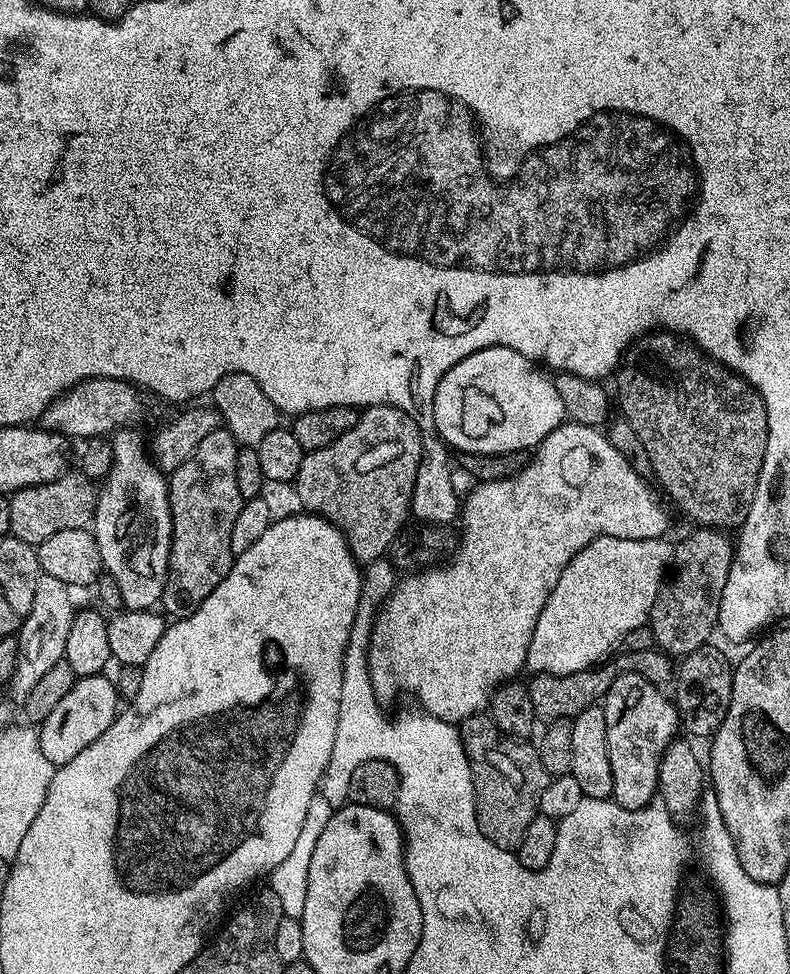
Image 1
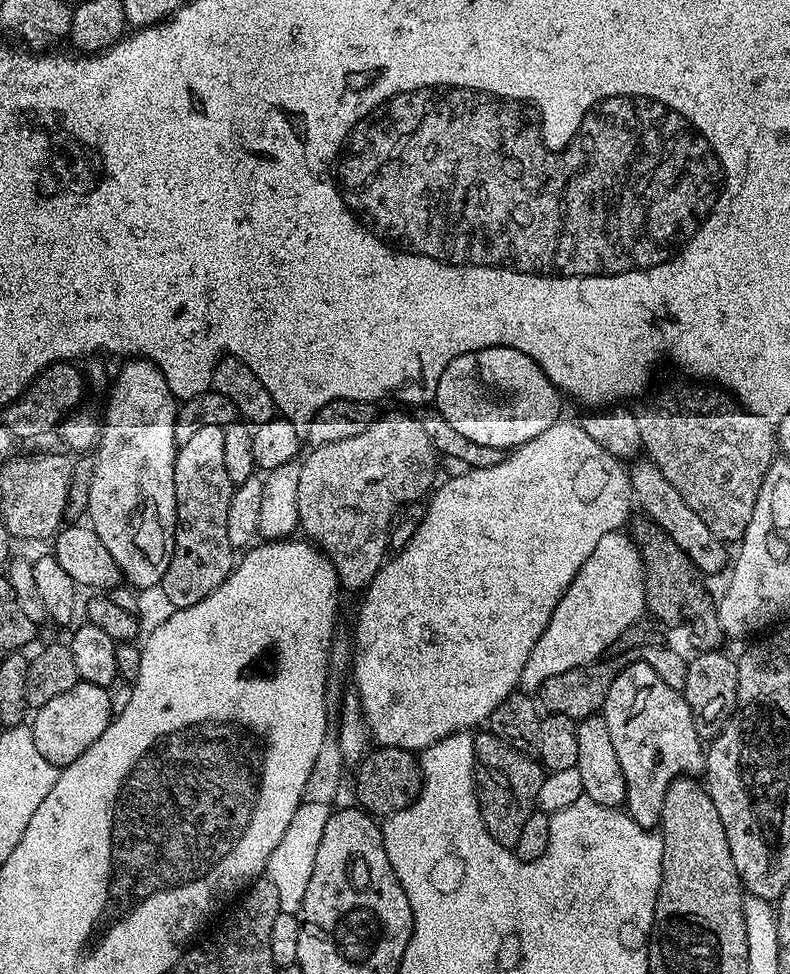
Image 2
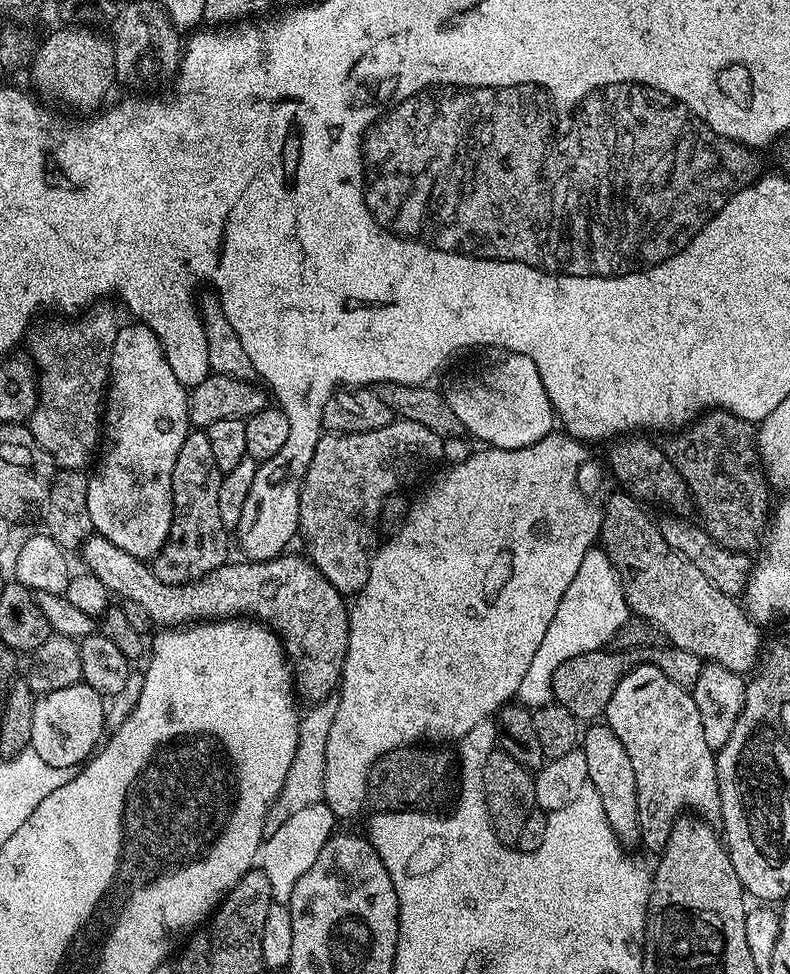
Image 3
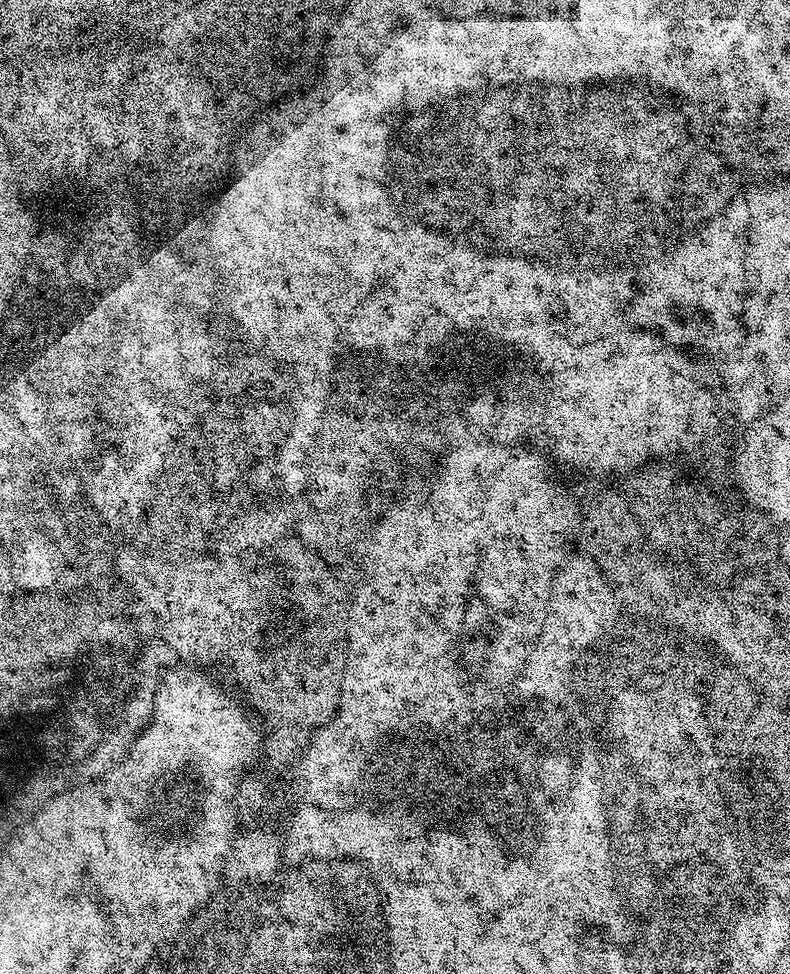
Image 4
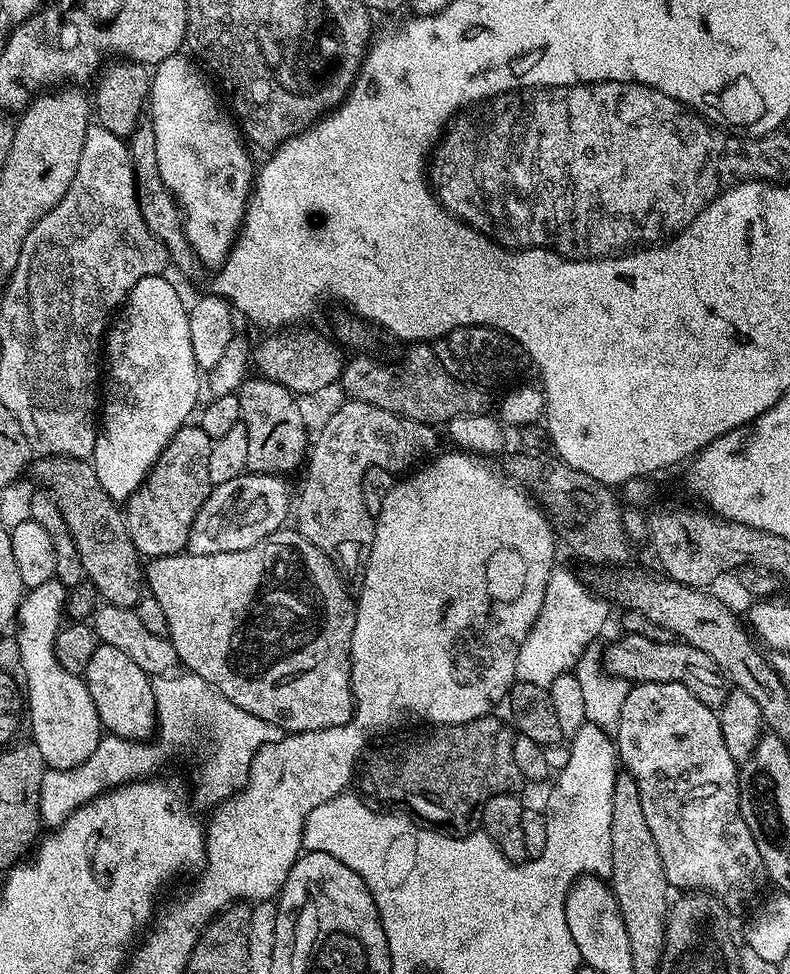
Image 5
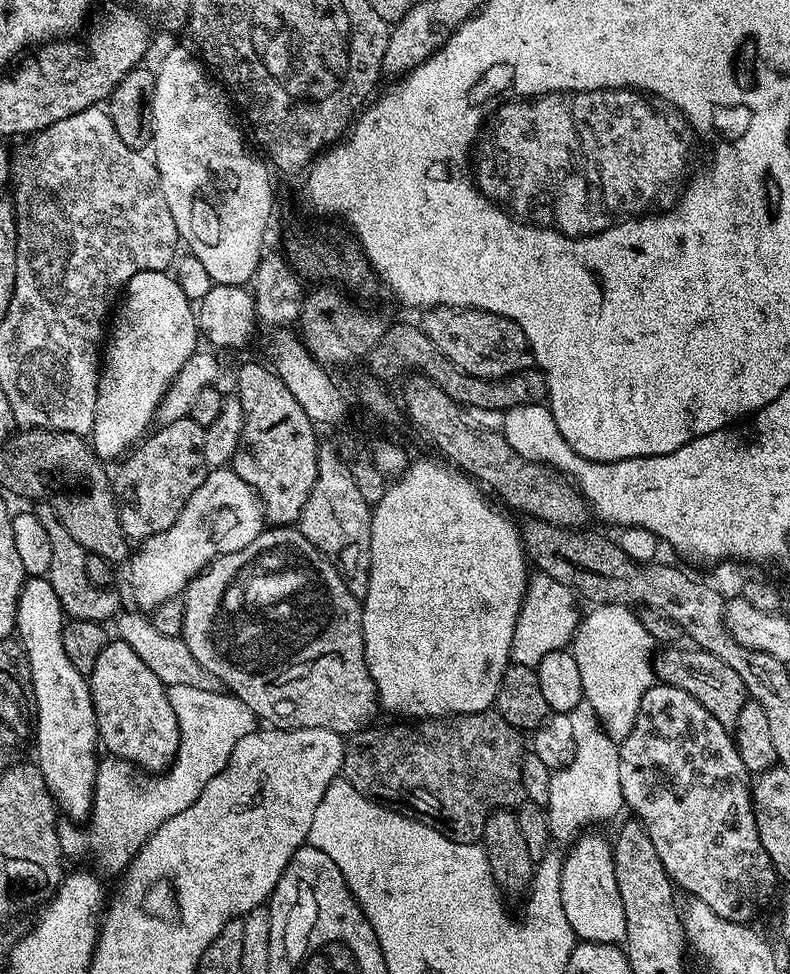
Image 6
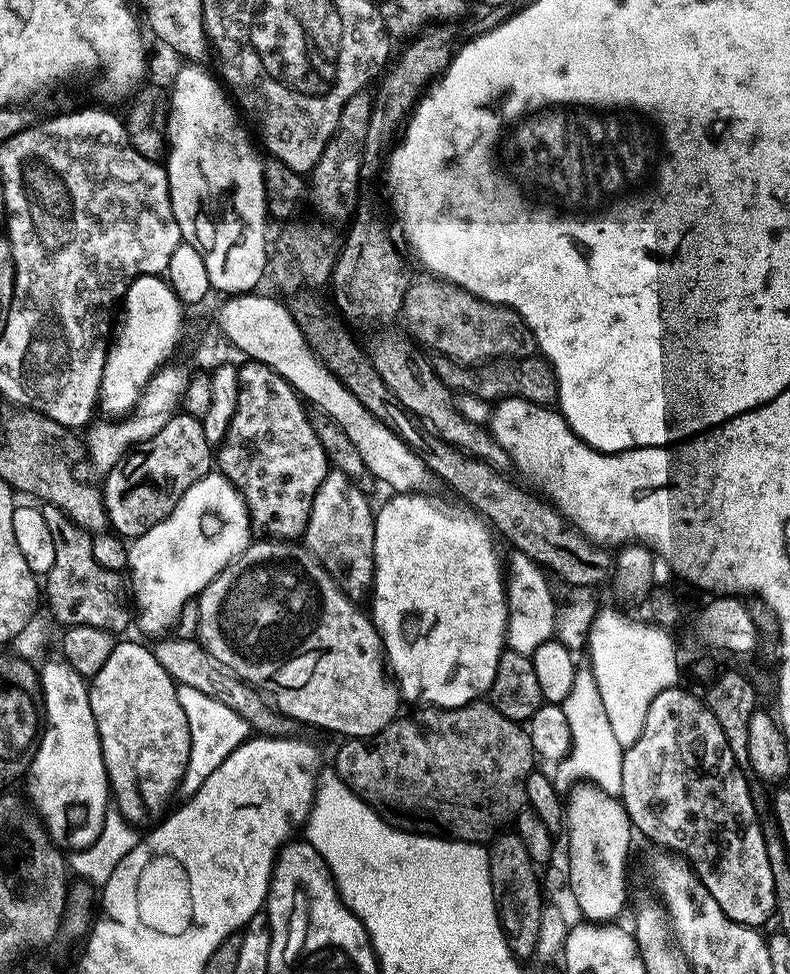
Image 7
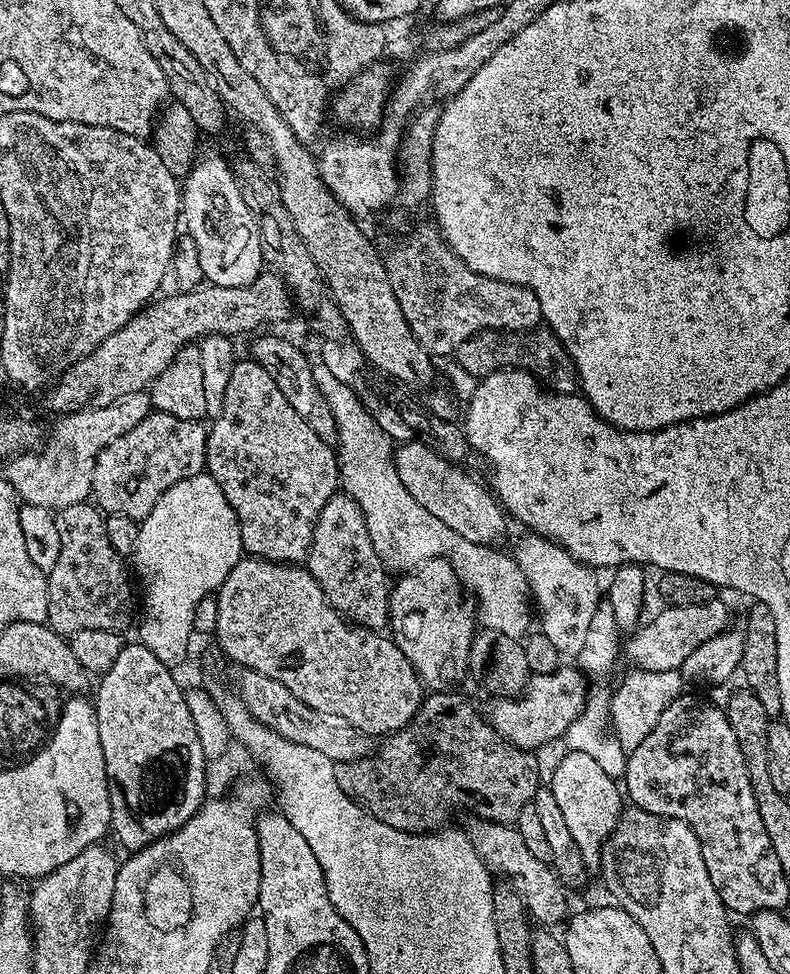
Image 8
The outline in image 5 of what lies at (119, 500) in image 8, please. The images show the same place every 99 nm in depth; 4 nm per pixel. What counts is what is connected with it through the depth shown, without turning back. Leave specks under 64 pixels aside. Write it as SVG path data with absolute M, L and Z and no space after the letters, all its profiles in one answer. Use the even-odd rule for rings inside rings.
M199 426L179 428L162 450L156 465L149 470L140 489L127 500L124 520L141 557L174 556L187 549L190 526L214 487L210 482L212 442L206 430Z

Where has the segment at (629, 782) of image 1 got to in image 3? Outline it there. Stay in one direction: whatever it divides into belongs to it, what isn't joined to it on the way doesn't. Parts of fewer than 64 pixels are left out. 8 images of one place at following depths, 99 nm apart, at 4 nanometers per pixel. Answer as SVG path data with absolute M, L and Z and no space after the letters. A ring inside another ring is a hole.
M639 664L624 675L622 682L618 682L604 710L603 719L610 726L610 730L618 734L622 746L626 746L626 754L630 754L630 762L634 766L634 782L638 782L641 845L645 844L653 854L659 854L664 851L677 816L689 810L699 810L701 813L717 811L720 795L716 777L716 752L706 746L706 734L702 734L702 718L698 714L698 706L694 706L694 698L689 689L670 682L670 678L666 678L666 674L658 670L658 666Z

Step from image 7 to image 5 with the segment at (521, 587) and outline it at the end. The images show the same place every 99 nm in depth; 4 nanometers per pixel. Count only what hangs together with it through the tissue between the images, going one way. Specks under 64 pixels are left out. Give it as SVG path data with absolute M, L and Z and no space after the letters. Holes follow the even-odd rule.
M553 568L546 582L546 598L534 626L520 643L516 680L531 684L550 685L559 675L571 673L584 653L593 647L596 635L608 620L609 601L592 591L579 575L568 568Z

